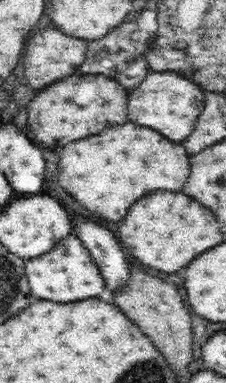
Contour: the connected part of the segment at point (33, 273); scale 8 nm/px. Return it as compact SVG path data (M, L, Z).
M75 236L63 238L57 246L53 246L53 250L49 250L49 254L31 258L27 262L25 272L33 296L53 300L53 302L75 302L75 300L95 298L105 288L105 280L101 278L99 268L91 260L89 252L83 248L81 240Z

